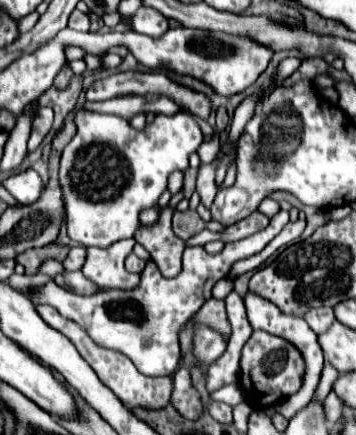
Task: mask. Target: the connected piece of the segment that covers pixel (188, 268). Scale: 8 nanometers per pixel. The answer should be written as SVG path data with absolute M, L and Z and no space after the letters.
M279 212L271 218L269 226L237 240L233 244L225 244L221 252L209 254L203 246L189 246L183 254L183 270L175 278L163 278L157 264L153 260L147 262L145 270L141 272L141 280L137 288L121 290L121 288L105 288L97 290L91 296L69 292L67 288L57 286L53 280L41 286L33 286L29 290L21 290L35 306L49 304L61 316L77 322L101 348L117 350L125 354L145 376L169 376L181 358L179 346L179 330L183 324L211 298L211 288L217 280L229 274L229 268L235 260L249 258L261 252L289 222L289 212Z

